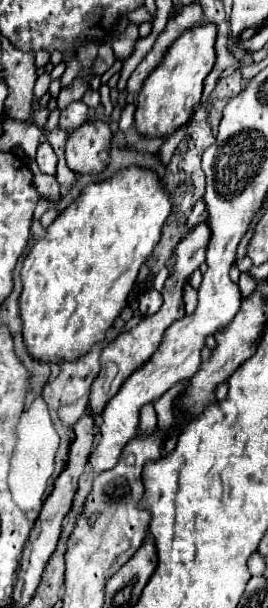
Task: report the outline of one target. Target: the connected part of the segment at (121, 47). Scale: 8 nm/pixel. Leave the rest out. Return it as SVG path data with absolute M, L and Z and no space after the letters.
M130 23L126 33L120 35L118 39L112 41L112 47L114 47L114 53L118 59L126 59L130 53L132 53L132 47L134 47L134 41L138 39L138 25Z

